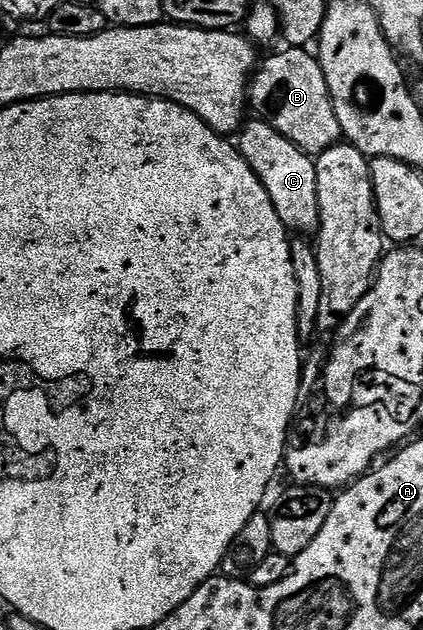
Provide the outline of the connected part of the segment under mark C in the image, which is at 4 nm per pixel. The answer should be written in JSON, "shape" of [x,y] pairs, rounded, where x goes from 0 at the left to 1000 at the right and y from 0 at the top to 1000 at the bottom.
{"shape":[[[608,187],[584,189],[574,195],[558,216],[558,233],[586,257],[586,263],[596,263],[605,283],[615,283],[624,302],[634,302],[634,314],[643,314],[643,327],[652,327],[652,340],[662,340],[662,352],[671,352],[678,365],[688,370],[749,370],[745,249],[714,241],[697,229],[681,225],[671,213],[643,206],[643,200]]]}

